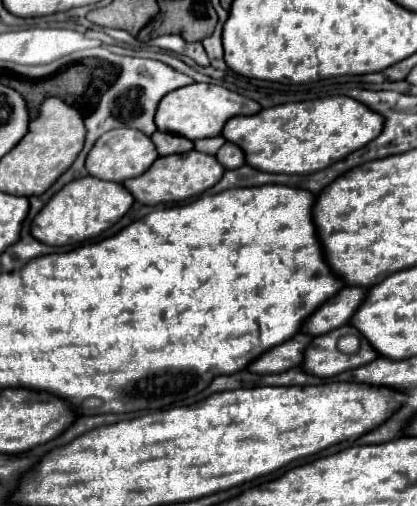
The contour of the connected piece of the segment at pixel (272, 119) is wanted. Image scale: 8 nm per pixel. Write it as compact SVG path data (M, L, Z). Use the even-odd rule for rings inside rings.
M325 96L265 108L253 116L235 116L227 120L223 138L235 142L245 152L247 164L257 170L275 174L309 174L367 146L367 142L381 134L383 124L385 118L381 114L349 96Z

